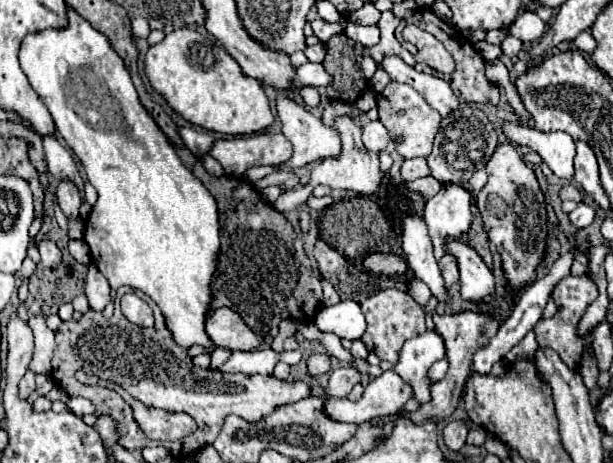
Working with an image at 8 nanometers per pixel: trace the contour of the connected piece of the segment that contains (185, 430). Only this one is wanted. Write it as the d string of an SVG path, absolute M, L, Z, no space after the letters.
M78 370L75 373L75 378L83 384L103 387L107 385L106 388L117 392L131 406L135 422L145 432L145 436L151 438L151 440L159 440L159 442L177 440L177 438L183 438L183 436L197 430L197 424L191 416L187 416L187 414L167 414L167 412L157 410L157 408L147 408L139 400L131 398L121 386L114 382L99 380L96 376L86 374L83 370Z

